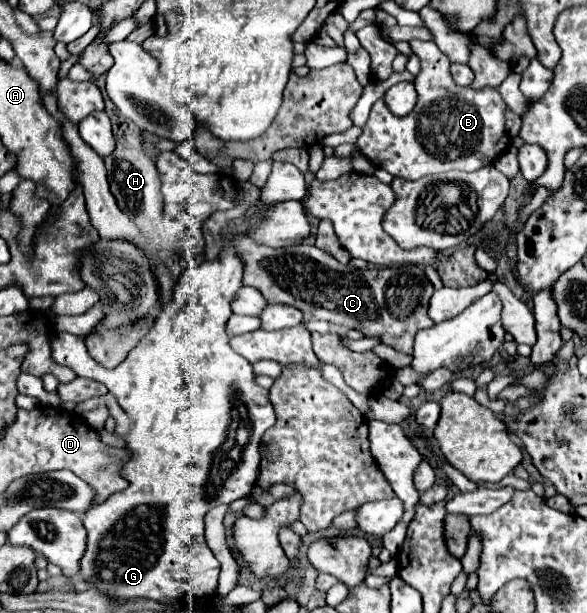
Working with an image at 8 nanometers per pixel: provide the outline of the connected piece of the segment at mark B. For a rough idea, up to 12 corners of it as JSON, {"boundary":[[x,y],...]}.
{"boundary":[[435,42],[419,102],[399,118],[377,100],[357,140],[405,180],[473,172],[509,148],[495,88],[457,86]]}

